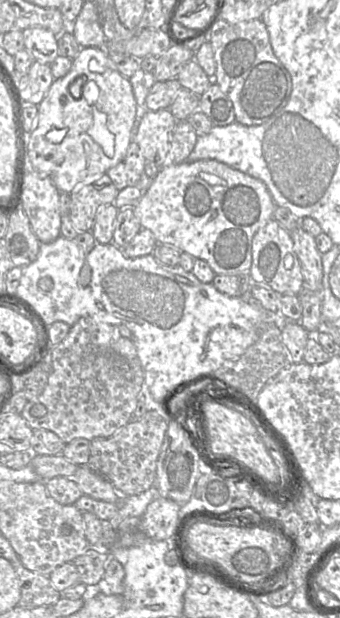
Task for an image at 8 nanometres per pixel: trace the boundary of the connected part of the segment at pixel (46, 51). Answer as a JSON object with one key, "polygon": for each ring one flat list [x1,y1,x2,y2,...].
{"polygon":[[35,27,23,32,25,49,35,61,51,64,58,56,58,35,50,30]]}

